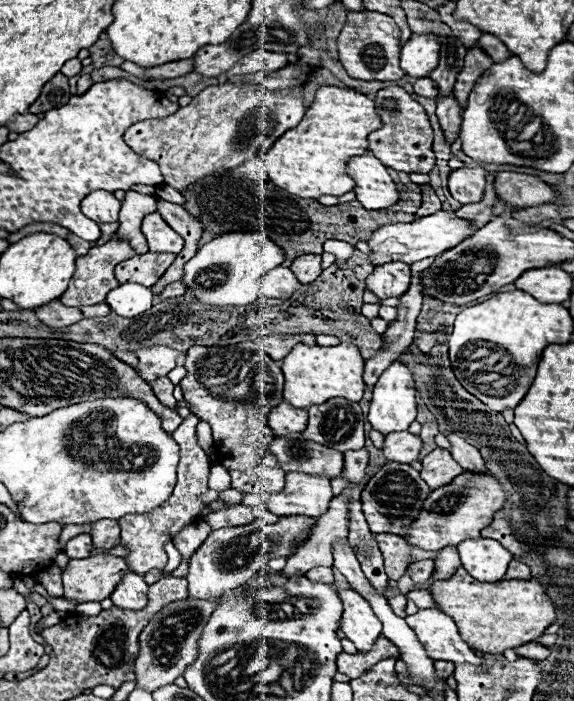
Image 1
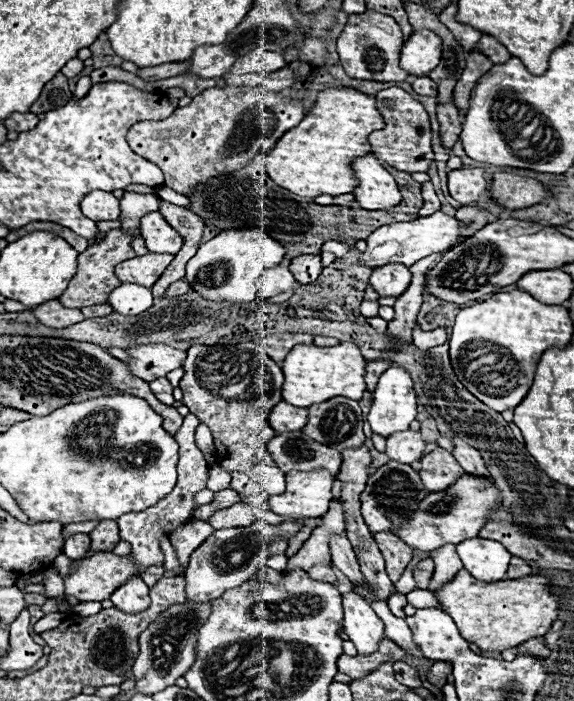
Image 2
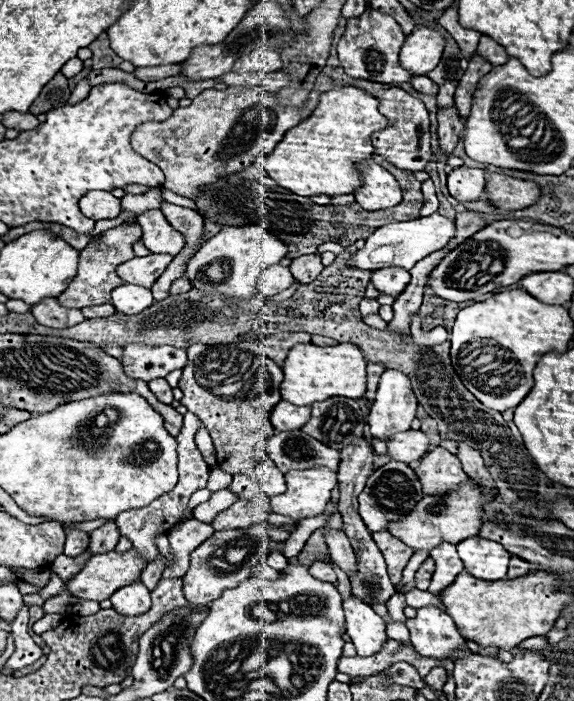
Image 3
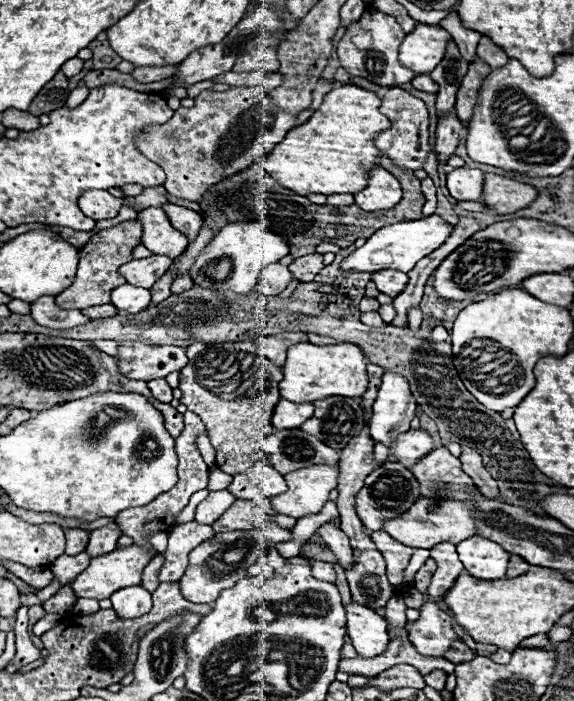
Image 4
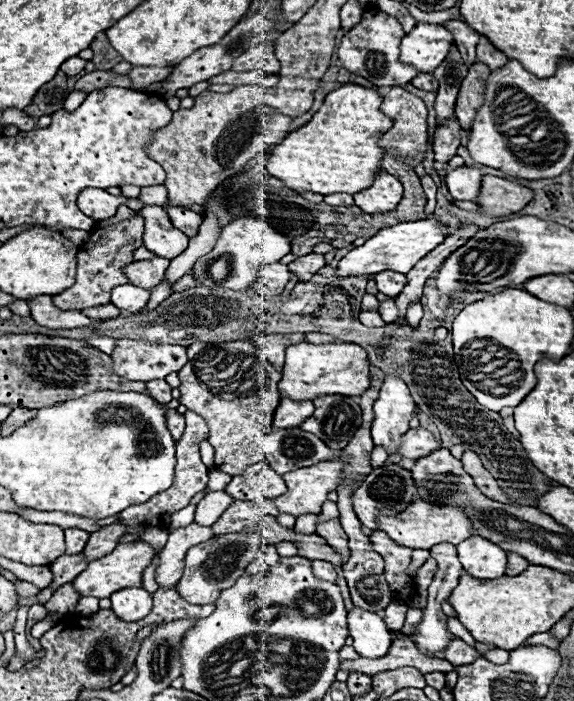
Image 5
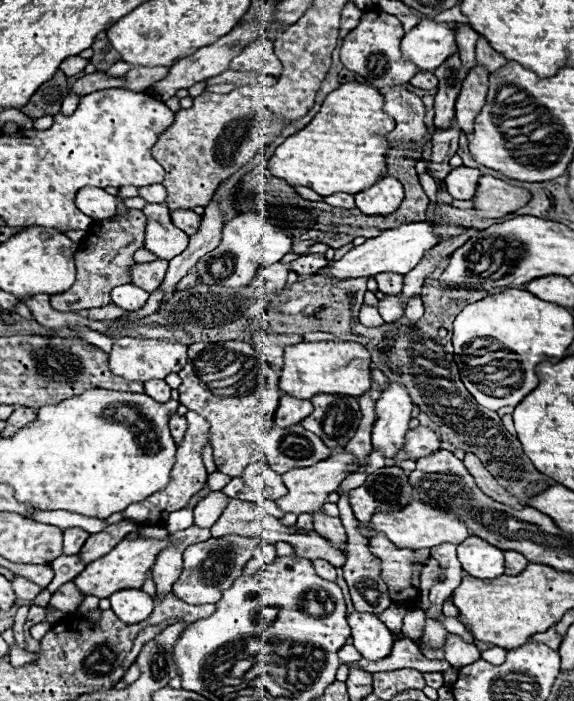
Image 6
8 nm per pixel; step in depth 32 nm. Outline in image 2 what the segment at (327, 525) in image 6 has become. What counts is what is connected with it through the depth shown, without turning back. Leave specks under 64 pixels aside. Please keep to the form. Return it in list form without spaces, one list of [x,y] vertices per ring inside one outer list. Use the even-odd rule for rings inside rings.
[[[334,536],[330,540],[330,550],[332,550],[332,562],[334,566],[348,576],[348,580],[354,584],[354,586],[366,586],[362,584],[362,572],[358,568],[358,560],[354,556],[354,550],[348,542],[348,538],[344,536]]]

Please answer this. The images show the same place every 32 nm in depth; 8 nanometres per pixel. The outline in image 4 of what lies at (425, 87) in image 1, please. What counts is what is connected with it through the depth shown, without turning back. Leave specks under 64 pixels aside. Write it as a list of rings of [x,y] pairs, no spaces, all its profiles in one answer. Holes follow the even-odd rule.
[[[418,74],[414,80],[412,80],[412,86],[420,92],[428,92],[428,94],[436,94],[438,92],[438,84],[428,76],[428,74]]]

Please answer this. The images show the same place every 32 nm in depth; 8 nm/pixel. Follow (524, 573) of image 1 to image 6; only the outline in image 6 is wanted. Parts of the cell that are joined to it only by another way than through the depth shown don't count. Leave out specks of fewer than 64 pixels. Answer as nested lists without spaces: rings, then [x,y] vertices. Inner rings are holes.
[[[512,550],[506,552],[506,574],[508,574],[508,576],[520,574],[526,566],[528,566],[528,560],[526,560],[522,554],[512,552]]]

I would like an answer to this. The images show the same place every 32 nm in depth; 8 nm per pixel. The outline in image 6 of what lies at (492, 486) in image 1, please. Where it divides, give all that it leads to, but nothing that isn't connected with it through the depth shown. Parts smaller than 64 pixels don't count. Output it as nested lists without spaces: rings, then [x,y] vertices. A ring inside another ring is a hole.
[[[410,502],[406,508],[398,510],[398,512],[378,512],[372,518],[372,526],[358,526],[360,532],[366,538],[376,536],[378,532],[386,534],[398,548],[412,548],[412,550],[420,550],[420,548],[432,548],[444,542],[450,544],[460,544],[462,540],[466,540],[466,536],[470,536],[466,524],[460,520],[460,516],[456,512],[450,510],[440,510],[440,508],[430,508],[430,504],[422,504],[422,502]]]

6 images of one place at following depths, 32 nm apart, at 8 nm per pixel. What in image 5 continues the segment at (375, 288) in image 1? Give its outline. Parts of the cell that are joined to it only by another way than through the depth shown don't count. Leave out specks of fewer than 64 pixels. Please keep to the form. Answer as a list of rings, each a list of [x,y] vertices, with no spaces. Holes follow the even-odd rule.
[[[378,272],[378,276],[372,276],[378,284],[378,290],[390,298],[396,298],[404,284],[406,284],[406,274],[400,272]]]

